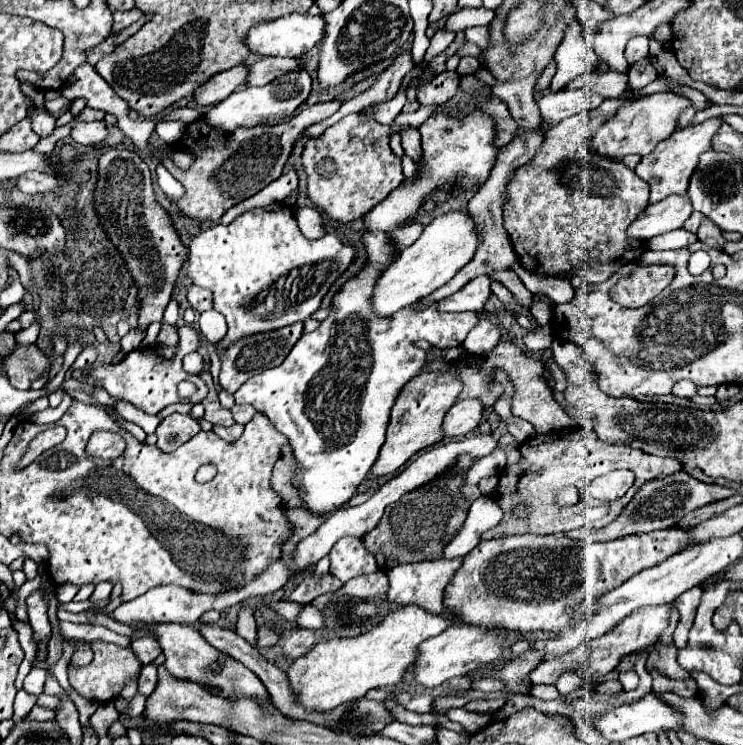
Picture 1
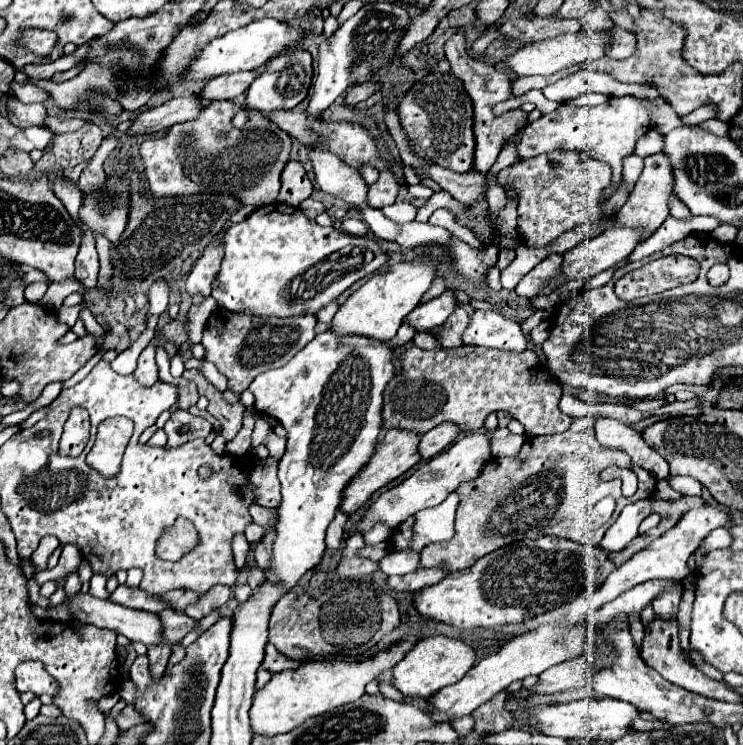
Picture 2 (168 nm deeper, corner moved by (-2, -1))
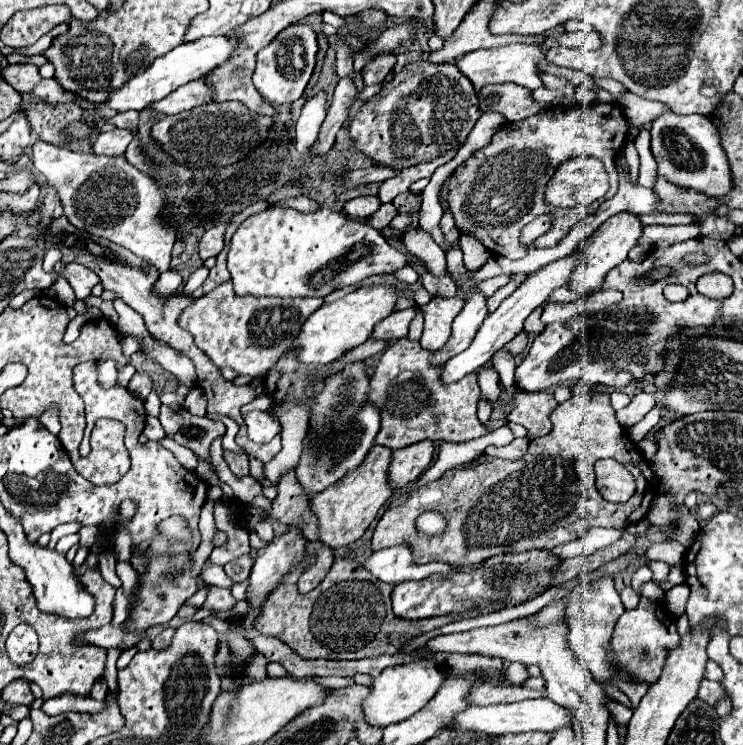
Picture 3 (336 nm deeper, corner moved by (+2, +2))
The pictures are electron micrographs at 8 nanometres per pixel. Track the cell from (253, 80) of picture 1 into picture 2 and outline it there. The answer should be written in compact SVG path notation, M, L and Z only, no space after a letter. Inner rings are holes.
M237 71L231 75L221 75L201 89L205 99L235 99L247 91L247 87L259 77L257 71Z

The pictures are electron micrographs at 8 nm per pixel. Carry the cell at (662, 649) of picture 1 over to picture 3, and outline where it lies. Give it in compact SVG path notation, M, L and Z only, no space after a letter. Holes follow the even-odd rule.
M653 560L653 562L649 562L649 568L653 570L653 582L663 582L665 578L667 578L667 574L669 574L669 570L671 570L671 566L667 564L667 562L661 562L661 560Z

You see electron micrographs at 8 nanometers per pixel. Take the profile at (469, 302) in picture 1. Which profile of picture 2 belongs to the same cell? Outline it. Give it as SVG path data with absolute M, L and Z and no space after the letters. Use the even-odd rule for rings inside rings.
M447 289L443 295L419 305L411 315L407 315L407 321L415 327L415 331L427 331L439 323L445 323L451 311L455 311L457 295L453 289Z

